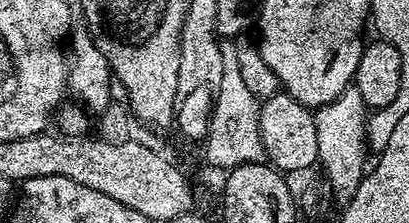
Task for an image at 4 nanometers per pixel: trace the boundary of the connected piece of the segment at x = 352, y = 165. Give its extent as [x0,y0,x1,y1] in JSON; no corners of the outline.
[315,84,367,200]

